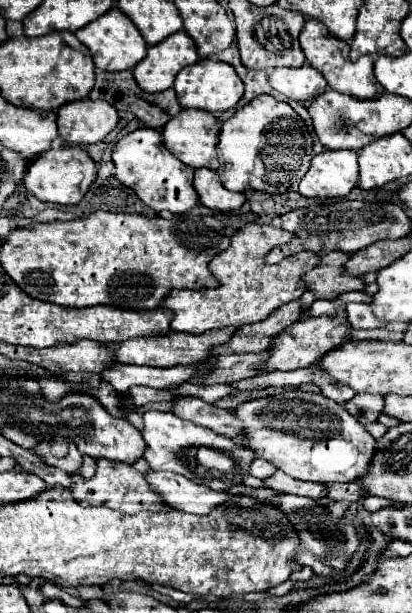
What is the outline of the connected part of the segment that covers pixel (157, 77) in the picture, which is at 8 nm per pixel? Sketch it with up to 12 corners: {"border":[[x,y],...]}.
{"border":[[186,31],[148,47],[134,79],[148,93],[172,87],[198,59]]}

